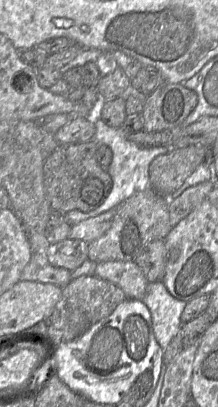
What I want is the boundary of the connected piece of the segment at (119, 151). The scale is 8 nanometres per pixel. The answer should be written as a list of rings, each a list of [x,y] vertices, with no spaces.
[[[102,120],[94,121],[94,125],[96,130],[94,141],[97,144],[105,144],[109,146],[112,151],[112,161],[106,169],[112,179],[112,188],[104,202],[96,209],[89,212],[78,210],[67,212],[67,221],[70,224],[76,224],[83,220],[99,216],[100,214],[117,207],[133,194],[144,190],[151,190],[149,179],[150,164],[155,158],[161,155],[166,155],[170,150],[170,147],[141,147],[127,139],[121,128],[112,128]]]

